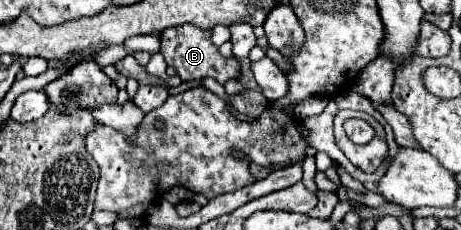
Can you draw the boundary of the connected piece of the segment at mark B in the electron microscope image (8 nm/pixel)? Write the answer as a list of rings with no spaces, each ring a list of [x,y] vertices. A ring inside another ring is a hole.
[[[179,25],[179,27],[165,29],[161,33],[161,53],[167,61],[167,65],[177,69],[177,73],[183,81],[211,77],[217,83],[225,85],[229,79],[239,79],[241,77],[239,61],[235,57],[223,57],[219,53],[219,47],[215,47],[211,43],[211,33],[205,31],[205,29],[199,29],[195,25]]]

